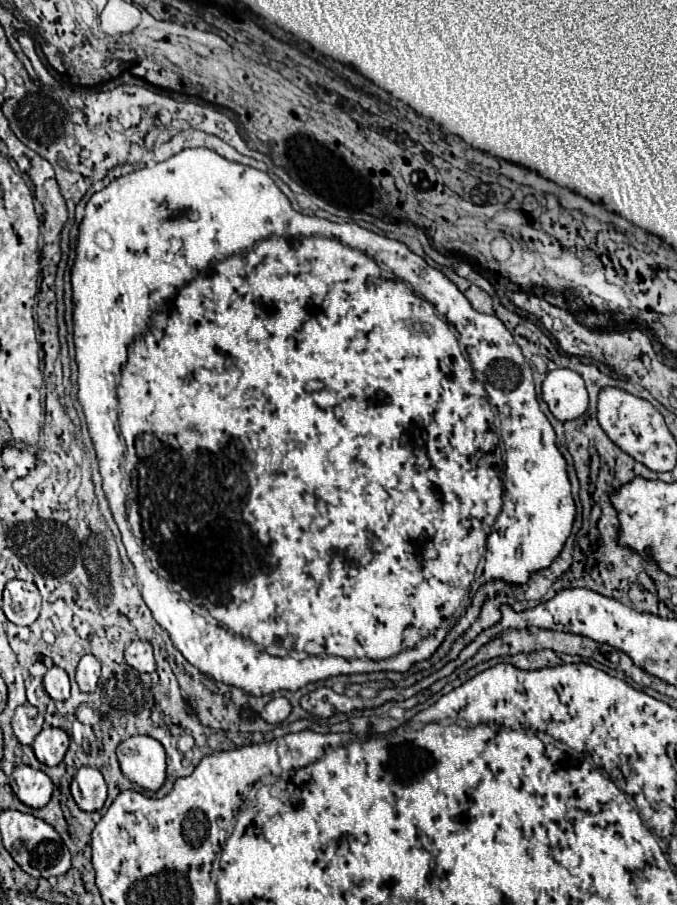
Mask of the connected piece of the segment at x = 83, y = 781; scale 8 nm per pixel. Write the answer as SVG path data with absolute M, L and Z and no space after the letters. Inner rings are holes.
M89 766L79 768L71 782L71 794L81 810L85 812L101 810L107 798L107 786L101 772Z

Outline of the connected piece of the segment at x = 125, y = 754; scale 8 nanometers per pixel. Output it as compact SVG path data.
M131 736L117 748L121 772L147 792L157 792L165 782L165 750L149 736Z

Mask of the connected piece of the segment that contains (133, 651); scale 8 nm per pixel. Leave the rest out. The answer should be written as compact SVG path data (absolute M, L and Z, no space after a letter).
M133 640L125 650L125 662L137 672L153 672L155 670L153 646L145 640Z

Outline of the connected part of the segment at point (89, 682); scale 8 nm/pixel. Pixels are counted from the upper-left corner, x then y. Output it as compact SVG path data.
M91 654L83 656L79 666L77 666L77 684L81 688L81 692L93 692L97 688L97 680L99 680L99 660Z

